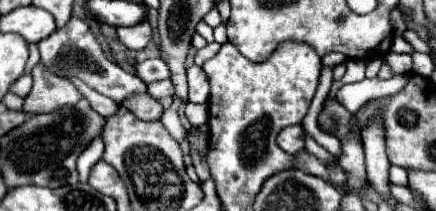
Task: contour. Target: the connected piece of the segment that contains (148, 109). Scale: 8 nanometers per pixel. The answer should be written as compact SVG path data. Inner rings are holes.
M142 94L142 96L130 96L130 100L124 100L122 106L126 106L136 118L140 120L148 120L148 122L154 122L154 120L160 120L162 116L162 104L156 102L152 96L148 94Z

